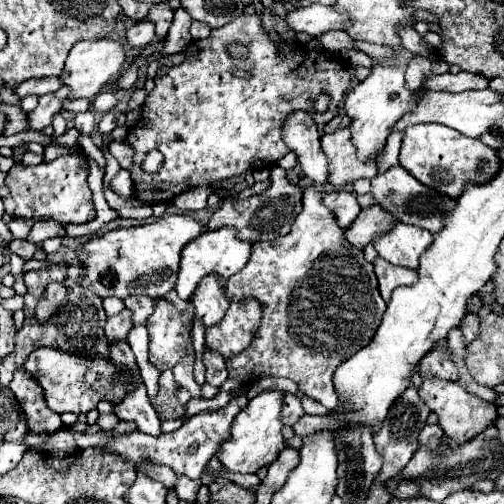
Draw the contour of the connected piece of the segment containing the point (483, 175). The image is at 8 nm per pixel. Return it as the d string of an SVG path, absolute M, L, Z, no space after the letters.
M422 123L408 125L404 129L400 165L420 183L456 199L466 189L466 183L486 185L488 181L492 181L502 167L502 159L498 149L484 145L480 139L470 139L446 125Z

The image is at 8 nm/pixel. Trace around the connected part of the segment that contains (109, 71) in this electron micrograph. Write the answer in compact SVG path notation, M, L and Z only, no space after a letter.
M102 37L102 39L90 39L90 41L80 41L78 45L74 45L68 53L64 71L60 73L64 85L68 85L72 89L70 99L94 99L104 85L110 85L112 79L118 79L122 75L122 67L126 63L126 47L112 37Z

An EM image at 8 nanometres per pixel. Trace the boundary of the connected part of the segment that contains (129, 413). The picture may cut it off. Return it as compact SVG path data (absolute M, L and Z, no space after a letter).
M142 379L138 381L138 389L134 389L134 393L130 393L130 397L126 397L122 403L114 405L114 413L122 421L136 423L138 431L142 431L142 433L148 433L148 435L160 433L160 419L146 395L146 387L144 387Z

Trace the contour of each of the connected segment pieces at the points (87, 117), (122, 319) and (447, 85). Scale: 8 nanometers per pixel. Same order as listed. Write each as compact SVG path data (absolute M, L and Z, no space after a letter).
M84 111L84 113L76 113L76 129L82 133L92 133L92 129L96 127L96 117L92 111Z
M122 309L118 315L112 315L106 319L106 325L104 325L104 331L106 331L106 337L108 341L116 341L116 339L124 339L128 335L132 327L132 313L130 309Z
M444 73L444 75L430 75L428 81L424 83L424 89L432 89L432 91L448 91L448 93L462 93L462 91L470 91L470 89L486 89L488 81L482 75L474 75L474 73Z

